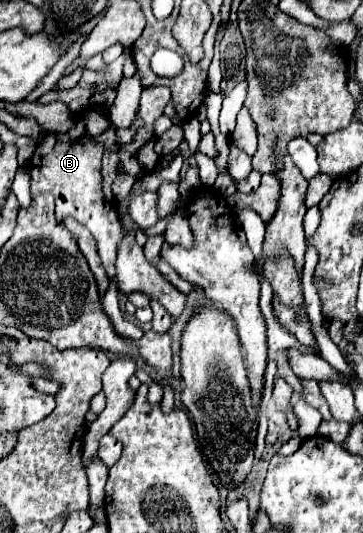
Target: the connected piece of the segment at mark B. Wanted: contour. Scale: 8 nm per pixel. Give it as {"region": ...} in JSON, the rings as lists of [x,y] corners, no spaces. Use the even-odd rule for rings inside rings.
{"region":[[[167,87],[143,89],[139,111],[137,111],[137,119],[143,121],[143,127],[137,127],[137,129],[129,127],[135,133],[131,143],[121,143],[117,135],[117,127],[107,117],[107,113],[97,111],[97,109],[93,111],[87,109],[75,115],[75,123],[67,133],[55,135],[55,143],[53,143],[53,133],[49,133],[39,143],[39,147],[35,149],[29,161],[31,199],[37,199],[41,193],[51,193],[55,197],[57,223],[63,223],[67,217],[73,217],[83,227],[87,227],[93,239],[97,241],[97,253],[109,277],[115,277],[117,247],[123,237],[123,225],[121,225],[117,199],[111,191],[111,185],[119,175],[145,177],[147,173],[159,167],[161,155],[155,151],[157,135],[153,131],[153,125],[163,115],[163,109],[169,99],[171,99],[171,91]],[[121,149],[131,155],[121,155]]]}

